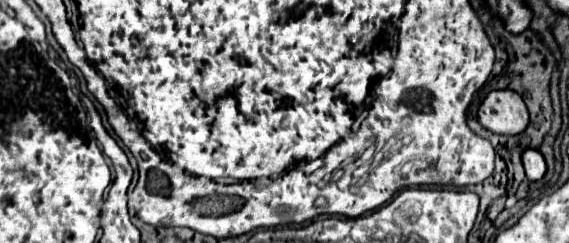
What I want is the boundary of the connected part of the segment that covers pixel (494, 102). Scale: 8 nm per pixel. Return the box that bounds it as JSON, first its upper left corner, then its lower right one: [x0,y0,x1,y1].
[478,90,528,136]

